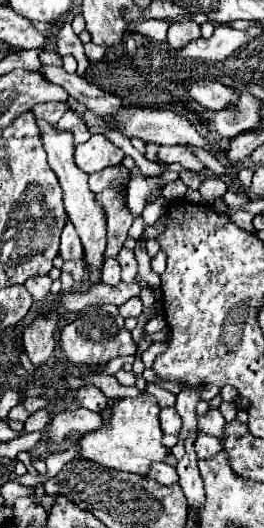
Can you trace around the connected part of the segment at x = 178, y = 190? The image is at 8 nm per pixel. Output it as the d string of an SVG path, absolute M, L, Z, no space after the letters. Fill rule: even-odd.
M177 179L177 181L173 181L173 183L167 183L167 185L163 187L163 199L165 199L165 201L181 199L181 197L185 197L185 193L187 193L187 185L185 185L181 179Z

